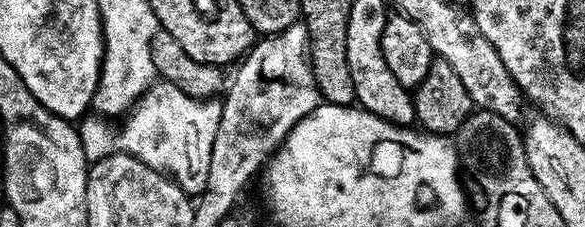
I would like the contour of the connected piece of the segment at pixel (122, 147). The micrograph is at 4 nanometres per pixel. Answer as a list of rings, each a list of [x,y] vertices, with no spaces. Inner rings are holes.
[[[158,80],[125,115],[126,123],[119,134],[114,134],[110,127],[113,125],[102,116],[83,117],[77,128],[87,163],[93,164],[115,152],[131,154],[170,175],[187,194],[198,196],[208,180],[208,160],[212,160],[212,140],[216,140],[221,115],[221,101],[193,98],[180,92],[171,82]]]

